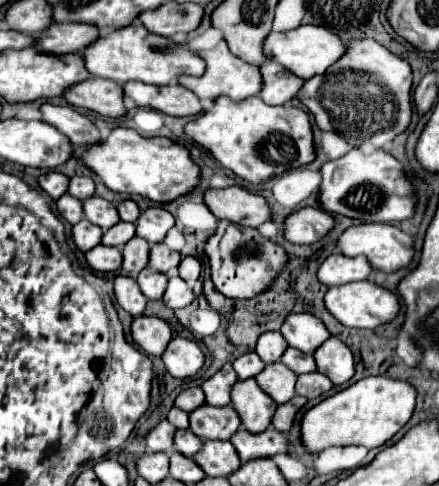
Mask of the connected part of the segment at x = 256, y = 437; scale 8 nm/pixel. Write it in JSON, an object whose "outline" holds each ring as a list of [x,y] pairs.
{"outline":[[[268,426],[262,434],[238,430],[234,438],[230,438],[230,442],[242,462],[248,462],[250,458],[268,458],[278,452],[288,452],[288,442],[284,440],[284,434],[274,430],[274,426]]]}

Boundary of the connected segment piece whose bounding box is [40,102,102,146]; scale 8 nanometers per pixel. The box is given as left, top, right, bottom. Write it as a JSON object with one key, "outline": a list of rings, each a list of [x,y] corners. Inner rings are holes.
{"outline":[[[46,102],[40,106],[40,114],[42,114],[42,122],[52,124],[56,130],[68,136],[68,140],[74,146],[86,146],[102,140],[98,128],[86,116],[82,116],[70,106],[54,106]]]}

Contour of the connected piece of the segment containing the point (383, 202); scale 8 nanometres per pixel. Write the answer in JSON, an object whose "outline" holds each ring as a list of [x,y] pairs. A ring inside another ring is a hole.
{"outline":[[[352,148],[348,154],[344,154],[338,160],[326,162],[322,168],[322,184],[318,202],[320,208],[330,214],[342,214],[348,218],[358,218],[362,222],[402,222],[406,218],[412,218],[414,214],[414,190],[410,182],[404,176],[402,164],[390,156],[384,150],[374,150],[370,154],[364,154],[362,150]],[[366,192],[376,192],[366,196]],[[352,196],[352,204],[348,198]]]}

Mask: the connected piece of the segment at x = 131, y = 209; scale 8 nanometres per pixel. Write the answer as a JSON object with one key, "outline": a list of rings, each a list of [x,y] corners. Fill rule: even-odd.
{"outline":[[[132,200],[120,202],[120,204],[116,206],[116,210],[118,210],[118,214],[120,214],[120,220],[124,220],[124,222],[136,222],[136,218],[138,218],[138,214],[140,214],[136,202],[132,202]]]}

